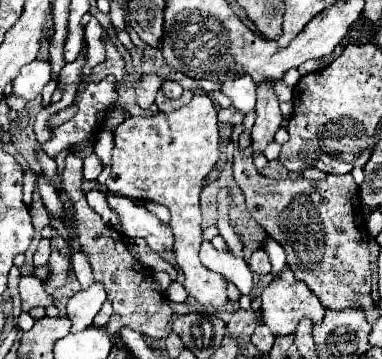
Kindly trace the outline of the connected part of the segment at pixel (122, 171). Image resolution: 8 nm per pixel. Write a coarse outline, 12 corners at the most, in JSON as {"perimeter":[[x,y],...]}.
{"perimeter":[[209,96],[113,132],[113,194],[171,210],[185,290],[227,304],[199,260],[199,192],[219,160]]}

